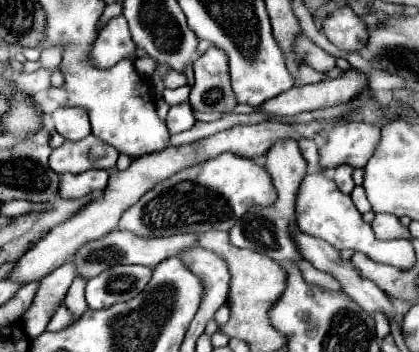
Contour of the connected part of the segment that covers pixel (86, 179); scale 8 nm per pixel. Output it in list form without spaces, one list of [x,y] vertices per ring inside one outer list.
[[[87,170],[83,174],[63,174],[59,196],[61,198],[83,198],[91,192],[103,190],[107,186],[107,170]]]

